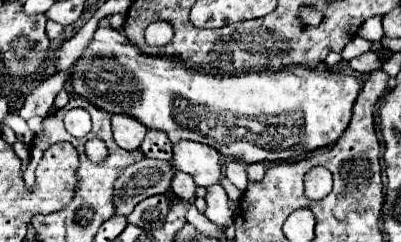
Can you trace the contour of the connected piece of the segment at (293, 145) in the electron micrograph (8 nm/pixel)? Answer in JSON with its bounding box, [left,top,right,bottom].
[68,27,362,163]

